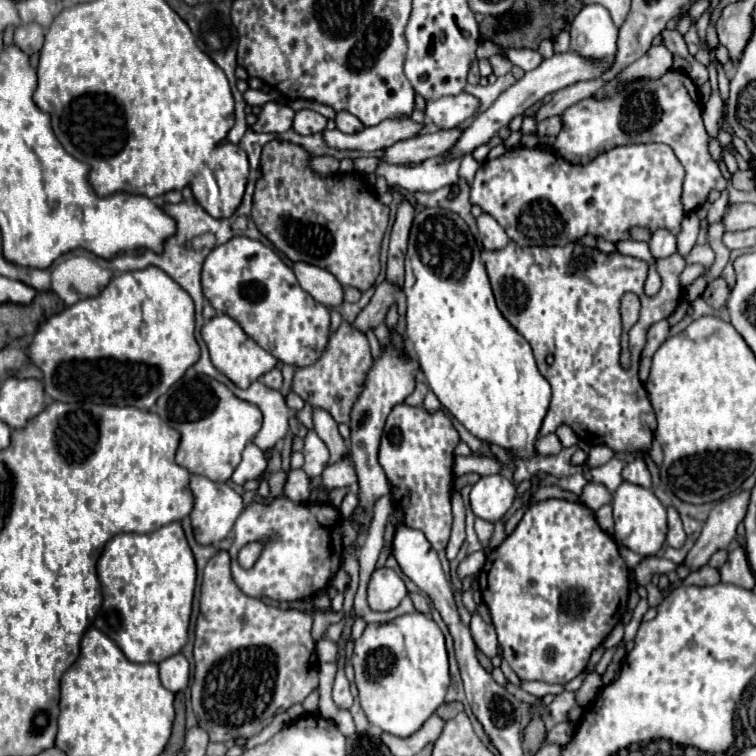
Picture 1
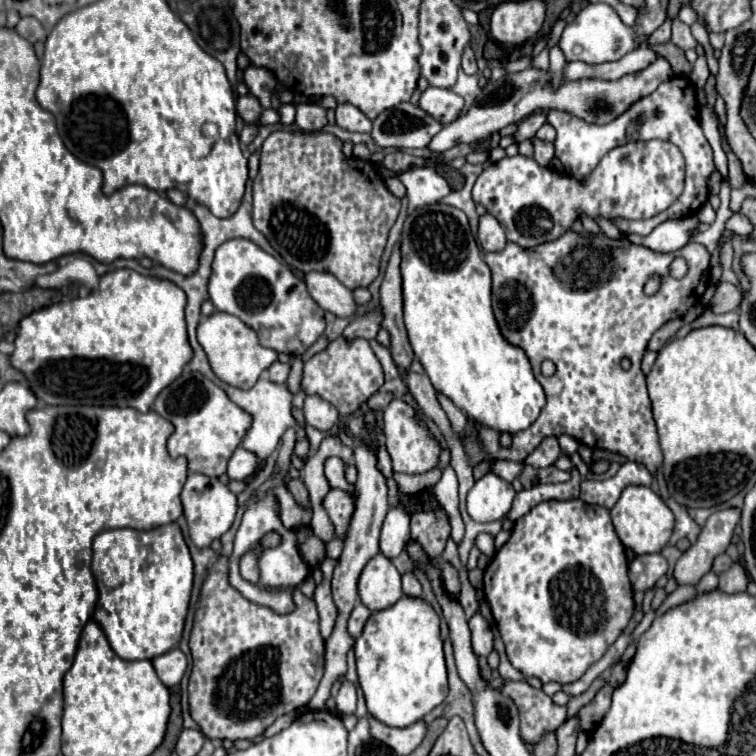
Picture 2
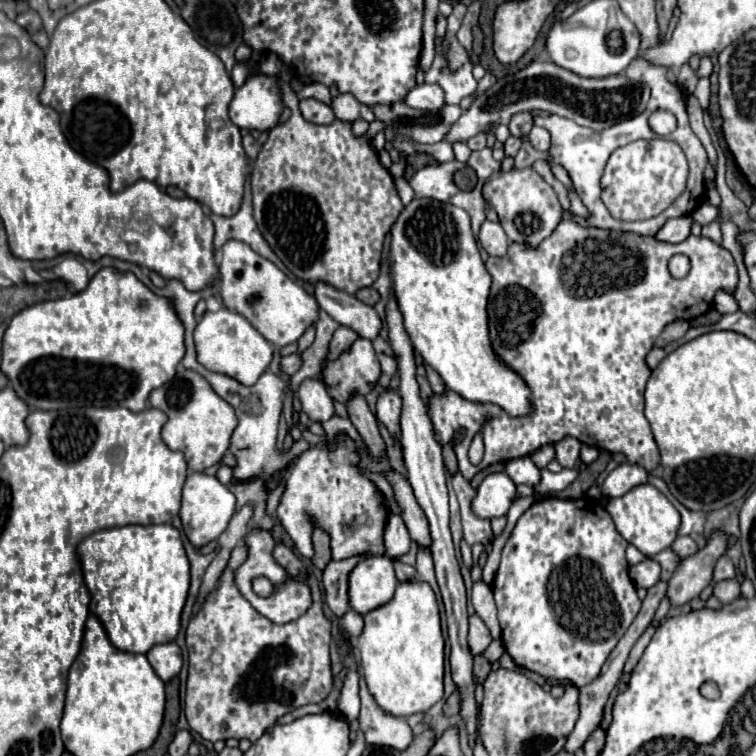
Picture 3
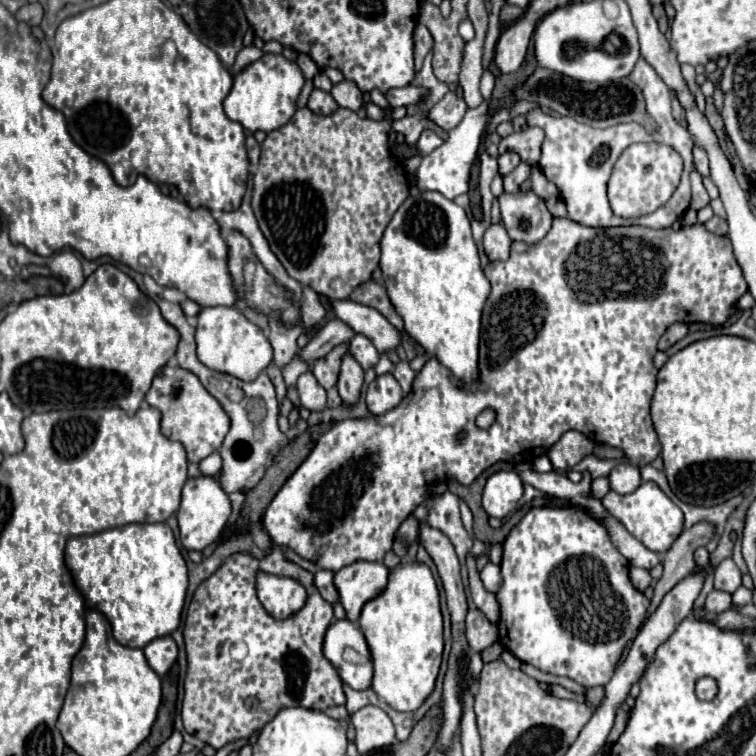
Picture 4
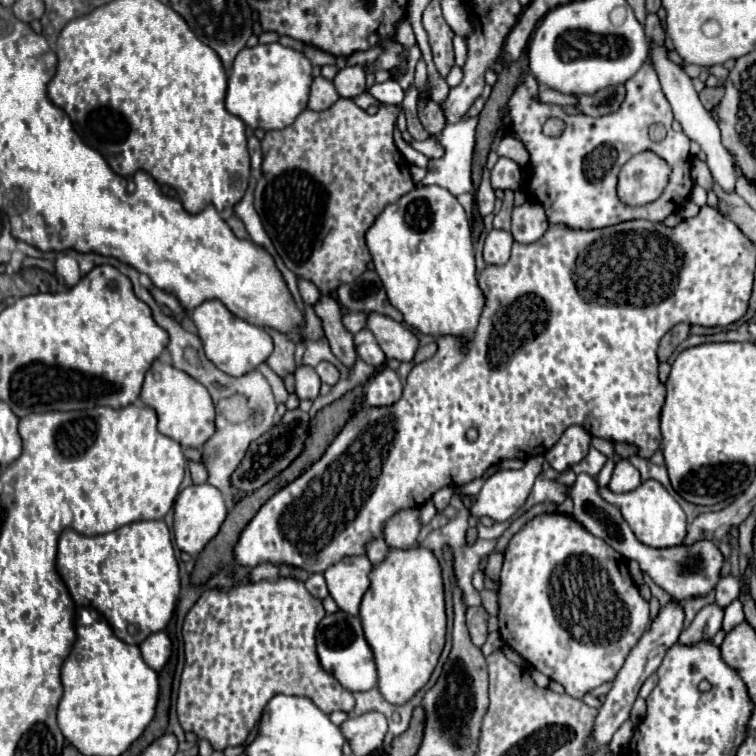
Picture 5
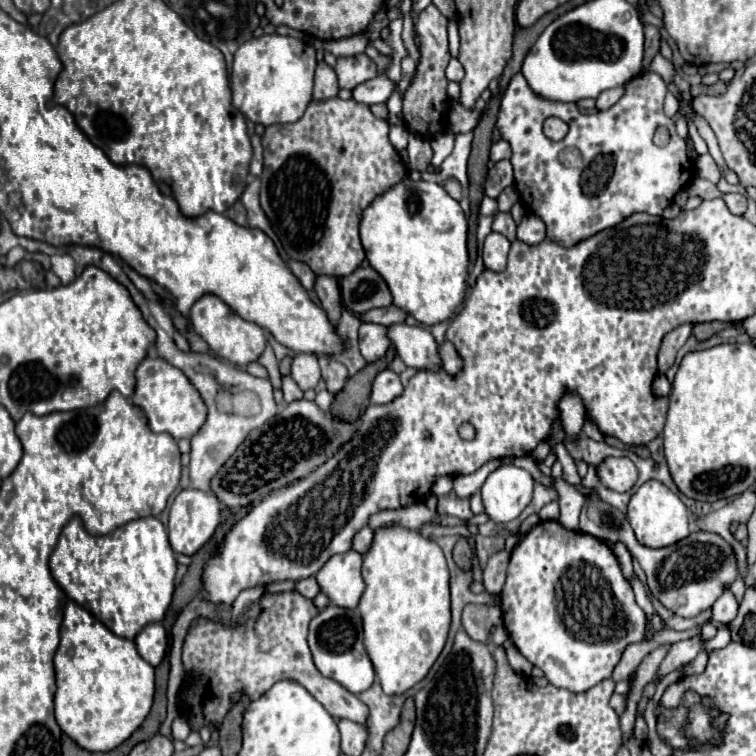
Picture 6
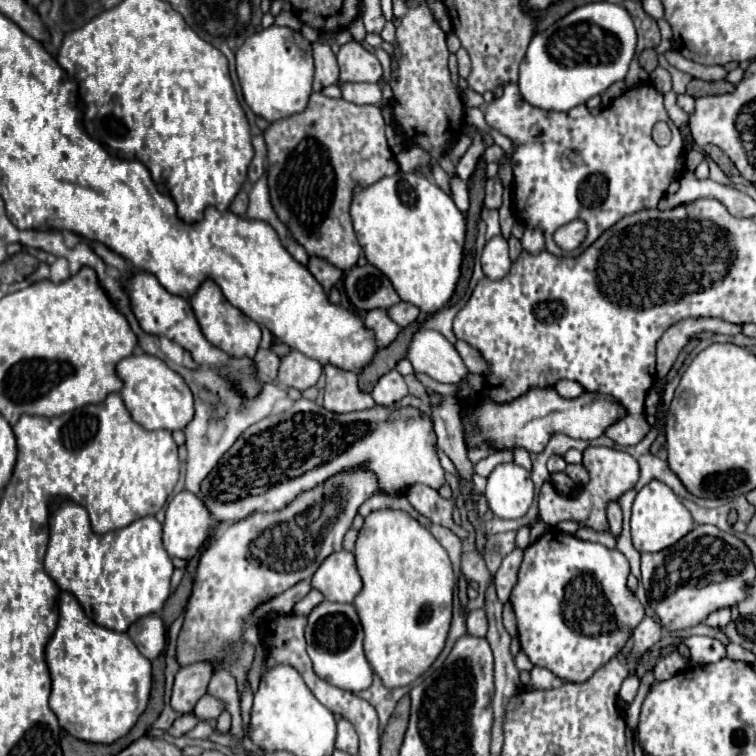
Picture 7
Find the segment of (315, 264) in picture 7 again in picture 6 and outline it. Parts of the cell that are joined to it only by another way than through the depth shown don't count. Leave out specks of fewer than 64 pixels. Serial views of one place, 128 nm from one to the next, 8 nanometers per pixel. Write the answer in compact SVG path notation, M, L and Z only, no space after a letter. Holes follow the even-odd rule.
M316 276L314 292L320 298L320 306L328 312L332 322L340 320L340 288L334 276Z

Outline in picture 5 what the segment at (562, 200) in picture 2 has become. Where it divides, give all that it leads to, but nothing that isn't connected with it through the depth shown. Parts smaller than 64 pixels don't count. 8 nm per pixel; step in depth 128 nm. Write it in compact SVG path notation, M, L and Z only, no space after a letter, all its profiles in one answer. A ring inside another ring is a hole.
M654 152L636 154L622 166L618 178L618 196L630 206L654 202L664 192L668 176L668 164ZM526 202L512 212L512 236L520 244L532 244L544 236L548 220L540 204Z

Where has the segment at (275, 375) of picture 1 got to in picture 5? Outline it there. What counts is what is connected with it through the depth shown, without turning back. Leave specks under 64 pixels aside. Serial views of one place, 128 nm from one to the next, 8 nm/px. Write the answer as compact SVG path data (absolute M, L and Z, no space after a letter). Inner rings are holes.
M346 312L344 314L344 326L352 334L356 334L358 330L362 330L366 326L366 320L368 320L368 314L364 314L364 312Z

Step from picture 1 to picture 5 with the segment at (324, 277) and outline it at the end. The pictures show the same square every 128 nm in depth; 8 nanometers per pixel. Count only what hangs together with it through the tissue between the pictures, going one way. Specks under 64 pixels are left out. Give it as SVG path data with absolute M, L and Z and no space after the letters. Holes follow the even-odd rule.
M372 312L372 314L368 314L366 328L374 332L386 358L396 358L400 362L414 360L414 354L418 350L418 338L408 326L394 322L388 316Z

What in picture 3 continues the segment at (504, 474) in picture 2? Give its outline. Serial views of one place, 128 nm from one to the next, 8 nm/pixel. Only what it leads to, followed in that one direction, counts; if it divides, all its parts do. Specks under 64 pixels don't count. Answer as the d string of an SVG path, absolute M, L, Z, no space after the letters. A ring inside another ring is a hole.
M530 456L506 462L506 474L516 484L526 484L526 486L536 486L540 482L540 478L542 478L540 468L530 460Z

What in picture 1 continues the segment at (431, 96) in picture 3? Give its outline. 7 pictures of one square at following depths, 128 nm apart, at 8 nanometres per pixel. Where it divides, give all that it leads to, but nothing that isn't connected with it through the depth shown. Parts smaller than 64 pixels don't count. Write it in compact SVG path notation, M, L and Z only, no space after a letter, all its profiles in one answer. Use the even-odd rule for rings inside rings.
M466 92L444 96L440 100L426 100L426 116L438 128L462 126L478 110L478 100Z

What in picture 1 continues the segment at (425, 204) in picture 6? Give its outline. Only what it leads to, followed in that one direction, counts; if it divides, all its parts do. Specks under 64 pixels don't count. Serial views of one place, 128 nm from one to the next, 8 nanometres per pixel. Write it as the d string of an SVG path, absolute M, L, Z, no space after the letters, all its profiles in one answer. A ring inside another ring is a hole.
M424 208L414 216L412 228L410 228L410 240L408 240L408 252L406 252L406 282L404 282L404 294L406 296L406 344L412 344L414 356L426 376L426 382L430 384L432 392L438 396L438 400L442 402L444 408L448 408L460 424L464 424L474 436L478 436L482 442L490 442L490 444L498 444L506 450L514 450L516 458L530 458L534 456L534 442L538 436L538 430L542 426L542 420L546 416L548 404L550 404L550 384L548 380L538 372L536 368L536 360L532 354L530 344L508 324L508 320L500 314L500 310L496 308L494 302L494 294L490 288L490 280L484 268L484 262L480 258L480 248L474 240L474 236L470 234L466 222L452 210L442 210L442 208Z

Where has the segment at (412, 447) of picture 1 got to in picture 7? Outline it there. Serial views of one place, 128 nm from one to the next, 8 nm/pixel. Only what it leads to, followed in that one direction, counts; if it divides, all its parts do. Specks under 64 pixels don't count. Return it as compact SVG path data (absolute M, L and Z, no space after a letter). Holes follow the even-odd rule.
M390 370L388 374L384 374L372 390L374 402L382 406L392 406L394 402L400 402L406 394L408 394L408 388L398 370Z

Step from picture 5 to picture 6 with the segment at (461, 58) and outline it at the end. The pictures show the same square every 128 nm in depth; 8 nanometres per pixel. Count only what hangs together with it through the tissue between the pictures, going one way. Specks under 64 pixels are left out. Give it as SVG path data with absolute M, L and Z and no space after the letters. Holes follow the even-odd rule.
M454 20L448 22L448 40L450 40L450 54L456 58L458 56L460 38L458 38L458 28L456 28L456 22Z

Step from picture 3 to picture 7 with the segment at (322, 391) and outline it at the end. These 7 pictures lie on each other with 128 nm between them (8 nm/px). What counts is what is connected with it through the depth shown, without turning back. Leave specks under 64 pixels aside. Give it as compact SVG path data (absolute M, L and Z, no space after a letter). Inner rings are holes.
M290 350L284 358L280 358L278 380L290 388L302 392L310 386L316 386L320 374L322 374L320 362L304 356L298 350Z

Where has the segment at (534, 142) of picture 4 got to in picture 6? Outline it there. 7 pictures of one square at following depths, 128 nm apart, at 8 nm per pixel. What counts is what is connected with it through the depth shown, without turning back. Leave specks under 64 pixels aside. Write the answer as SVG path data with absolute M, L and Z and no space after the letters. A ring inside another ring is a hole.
M504 140L492 144L492 148L490 148L490 160L492 160L492 162L500 162L500 160L504 160L504 158L510 158L510 154L512 154L510 144L504 142Z

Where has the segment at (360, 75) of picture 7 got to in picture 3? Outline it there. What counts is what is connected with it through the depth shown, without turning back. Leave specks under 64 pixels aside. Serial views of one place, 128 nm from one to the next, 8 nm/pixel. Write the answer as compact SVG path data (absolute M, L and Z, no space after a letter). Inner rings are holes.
M338 94L336 98L332 98L332 108L336 112L336 118L344 122L354 122L358 118L364 118L368 122L374 120L372 108L366 104L360 104L352 94Z

